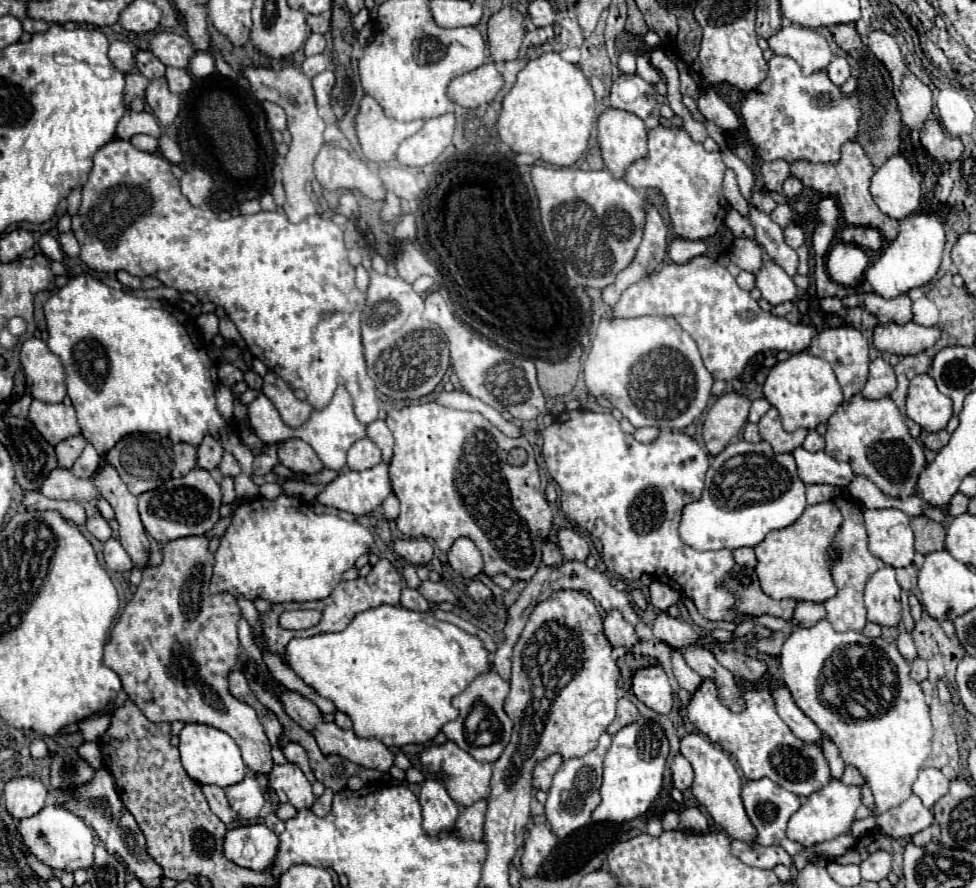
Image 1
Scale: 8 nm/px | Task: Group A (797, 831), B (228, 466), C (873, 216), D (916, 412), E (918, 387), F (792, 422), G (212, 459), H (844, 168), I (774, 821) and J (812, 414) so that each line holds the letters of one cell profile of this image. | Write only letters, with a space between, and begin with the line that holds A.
A
B
C H
D E
F J
G
I

